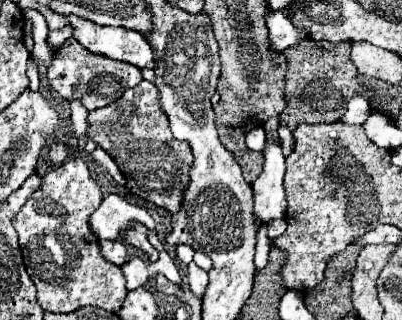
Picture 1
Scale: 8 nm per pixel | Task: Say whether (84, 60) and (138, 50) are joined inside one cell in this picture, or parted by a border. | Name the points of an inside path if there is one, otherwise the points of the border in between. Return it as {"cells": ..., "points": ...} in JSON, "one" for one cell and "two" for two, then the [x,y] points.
{"cells":"two","points":[[71,36],[77,39],[78,43],[81,43],[82,47],[90,51],[90,53],[130,63],[130,65],[135,65],[141,69]]}

